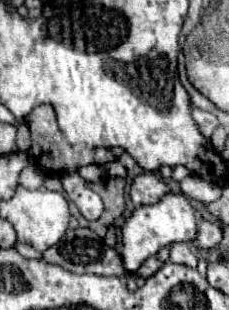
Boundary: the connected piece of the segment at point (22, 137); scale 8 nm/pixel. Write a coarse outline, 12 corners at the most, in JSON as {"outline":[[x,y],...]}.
{"outline":[[22,123],[16,127],[16,143],[20,151],[30,149],[30,131]]}

